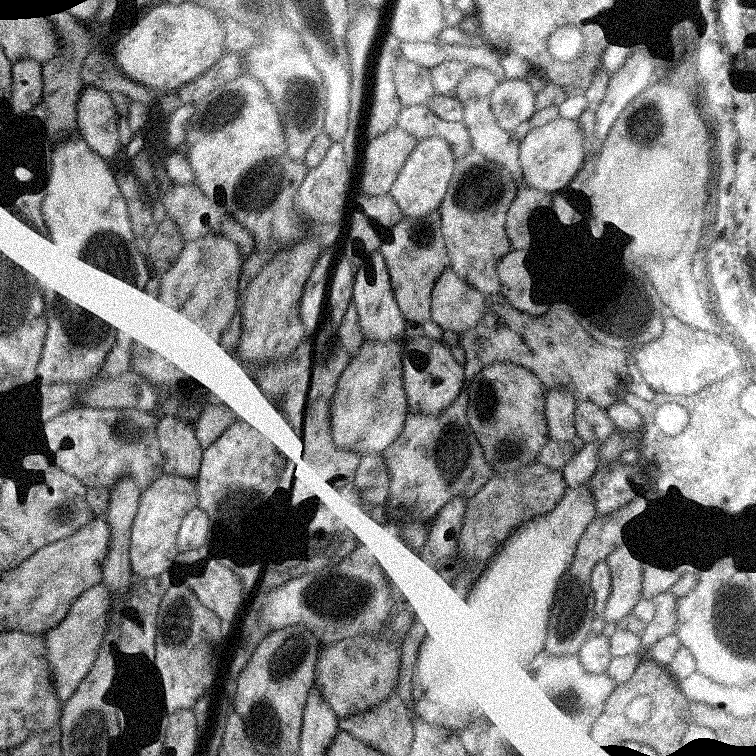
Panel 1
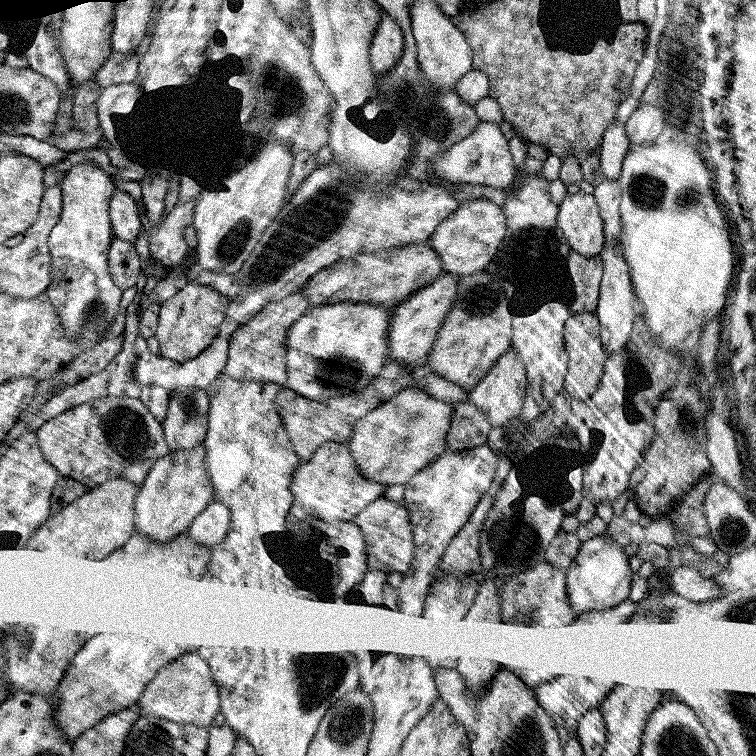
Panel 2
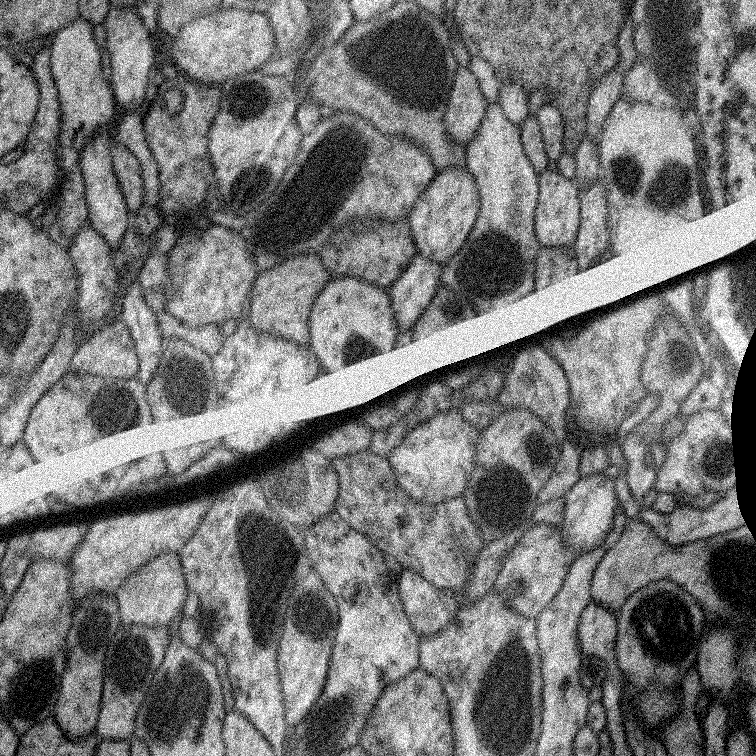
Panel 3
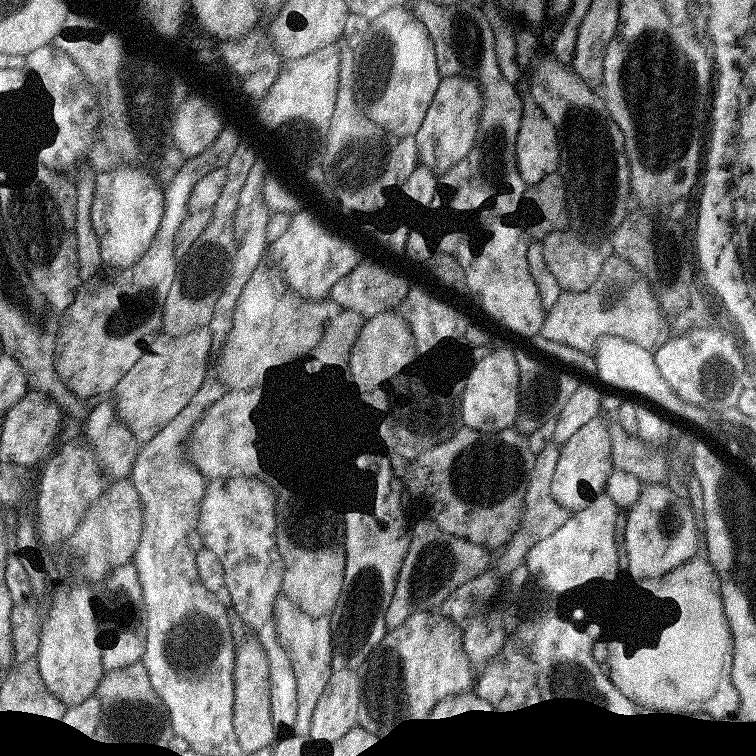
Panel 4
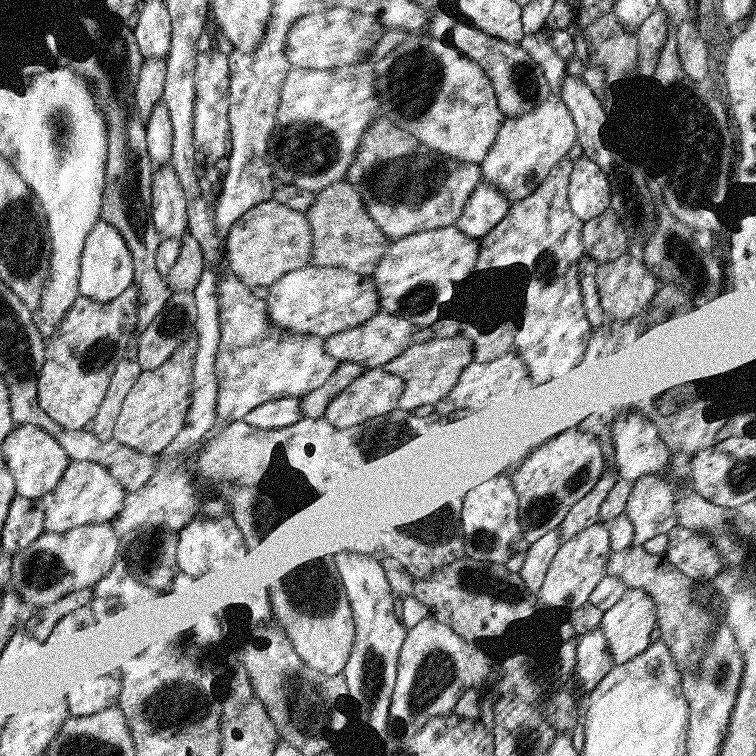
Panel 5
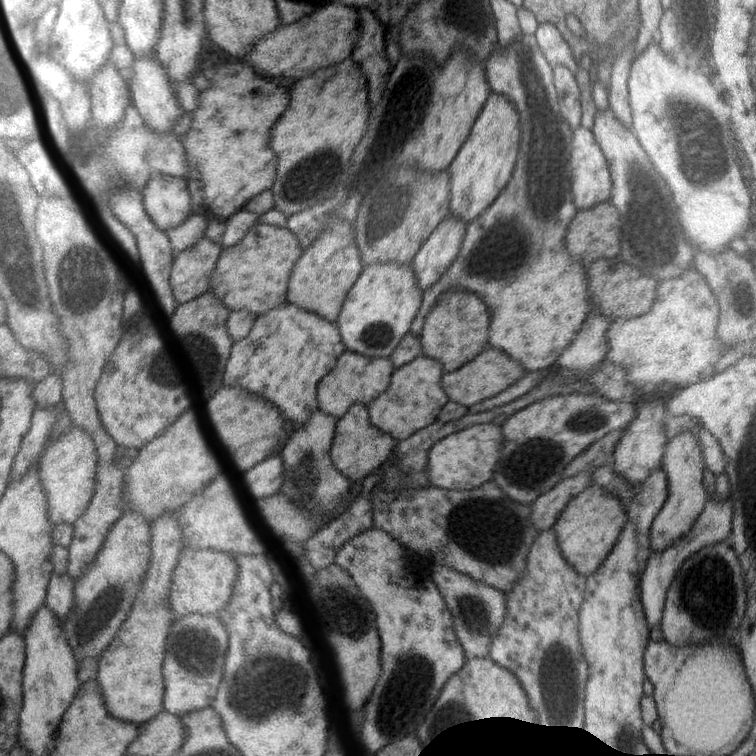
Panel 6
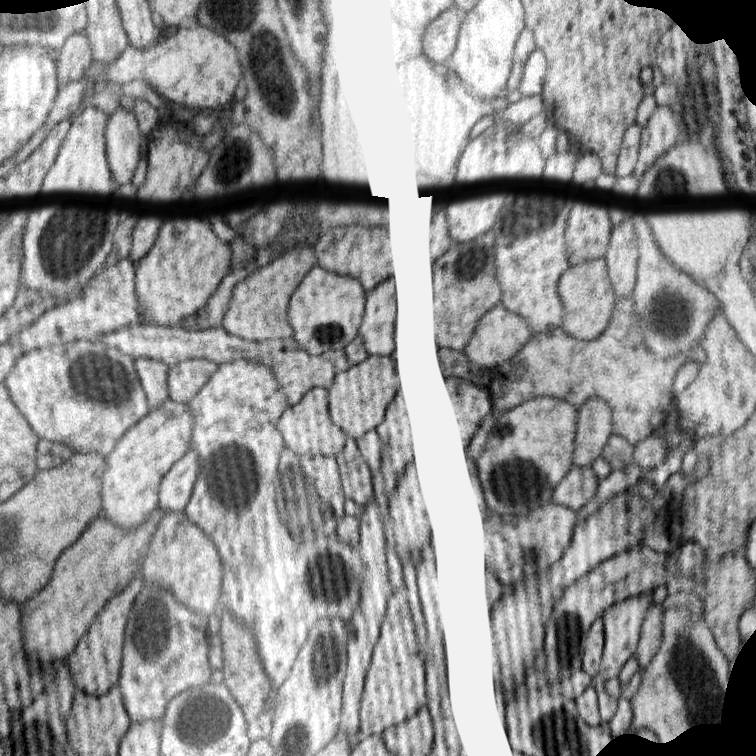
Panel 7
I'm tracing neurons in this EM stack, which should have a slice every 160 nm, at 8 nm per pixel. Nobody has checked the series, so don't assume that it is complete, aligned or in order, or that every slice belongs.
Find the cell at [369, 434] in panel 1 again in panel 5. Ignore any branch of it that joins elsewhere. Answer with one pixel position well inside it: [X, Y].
[432, 368]

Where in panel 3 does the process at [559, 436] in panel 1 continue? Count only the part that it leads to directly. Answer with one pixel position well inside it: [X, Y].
[537, 381]

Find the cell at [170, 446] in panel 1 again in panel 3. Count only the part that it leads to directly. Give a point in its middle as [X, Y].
[143, 324]

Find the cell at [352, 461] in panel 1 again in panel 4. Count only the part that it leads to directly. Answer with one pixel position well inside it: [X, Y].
[387, 343]

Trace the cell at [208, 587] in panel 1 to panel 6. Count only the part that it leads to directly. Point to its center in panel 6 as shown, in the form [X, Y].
[205, 575]

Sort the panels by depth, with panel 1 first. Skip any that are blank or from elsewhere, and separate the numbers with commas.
1, 7, 2, 3, 6, 4, 5

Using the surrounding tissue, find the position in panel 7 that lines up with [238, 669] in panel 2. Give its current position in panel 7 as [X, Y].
[227, 545]

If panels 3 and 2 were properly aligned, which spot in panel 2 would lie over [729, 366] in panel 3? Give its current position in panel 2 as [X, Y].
[733, 416]

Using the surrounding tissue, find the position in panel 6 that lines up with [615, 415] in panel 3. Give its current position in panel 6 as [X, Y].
[677, 381]

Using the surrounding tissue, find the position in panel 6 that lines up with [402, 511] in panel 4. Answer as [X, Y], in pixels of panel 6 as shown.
[417, 577]

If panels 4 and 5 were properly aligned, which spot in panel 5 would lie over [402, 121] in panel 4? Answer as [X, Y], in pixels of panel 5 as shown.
[453, 156]

